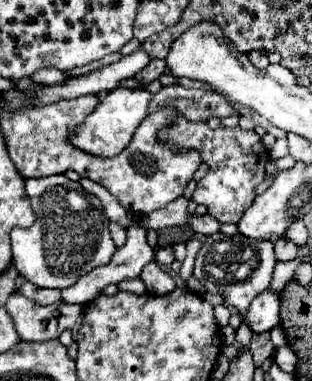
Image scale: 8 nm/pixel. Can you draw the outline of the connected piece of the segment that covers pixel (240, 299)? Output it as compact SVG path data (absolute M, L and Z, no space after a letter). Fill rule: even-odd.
M220 232L218 234L212 234L212 236L208 236L208 240L204 242L204 246L200 248L200 252L196 256L194 278L200 280L210 294L220 294L228 304L236 306L236 310L242 316L242 326L236 332L236 340L222 350L222 354L230 362L234 362L240 356L242 348L248 348L250 342L252 342L252 332L248 332L248 324L246 324L246 312L248 312L250 302L258 294L262 294L264 290L270 288L274 266L276 266L276 258L274 258L272 242L248 240L246 236L240 236L240 234L234 234L234 236L224 236ZM244 264L248 264L246 270L242 270ZM242 272L248 272L250 276L246 280L236 280L234 274L242 274Z

